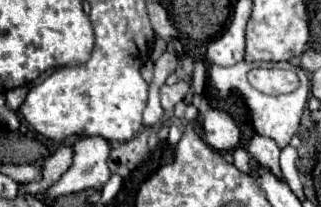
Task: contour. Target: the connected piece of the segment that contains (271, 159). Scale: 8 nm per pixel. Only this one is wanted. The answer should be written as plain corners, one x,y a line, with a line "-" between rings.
254,135
248,143
248,151
250,155
266,169
270,169
280,181
284,181
284,175
280,171
280,163
278,163
278,157
280,157
280,147
276,145
274,139
270,137
262,137
262,135

